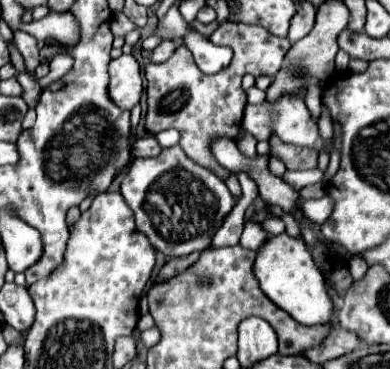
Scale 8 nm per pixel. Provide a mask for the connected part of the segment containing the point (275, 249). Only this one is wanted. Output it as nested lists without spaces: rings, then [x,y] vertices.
[[[286,233],[270,237],[256,255],[254,275],[264,295],[274,305],[284,309],[294,321],[306,327],[330,325],[330,317],[334,317],[334,301],[326,289],[320,269],[312,261],[310,253],[306,251],[306,243],[302,239],[288,237]]]

